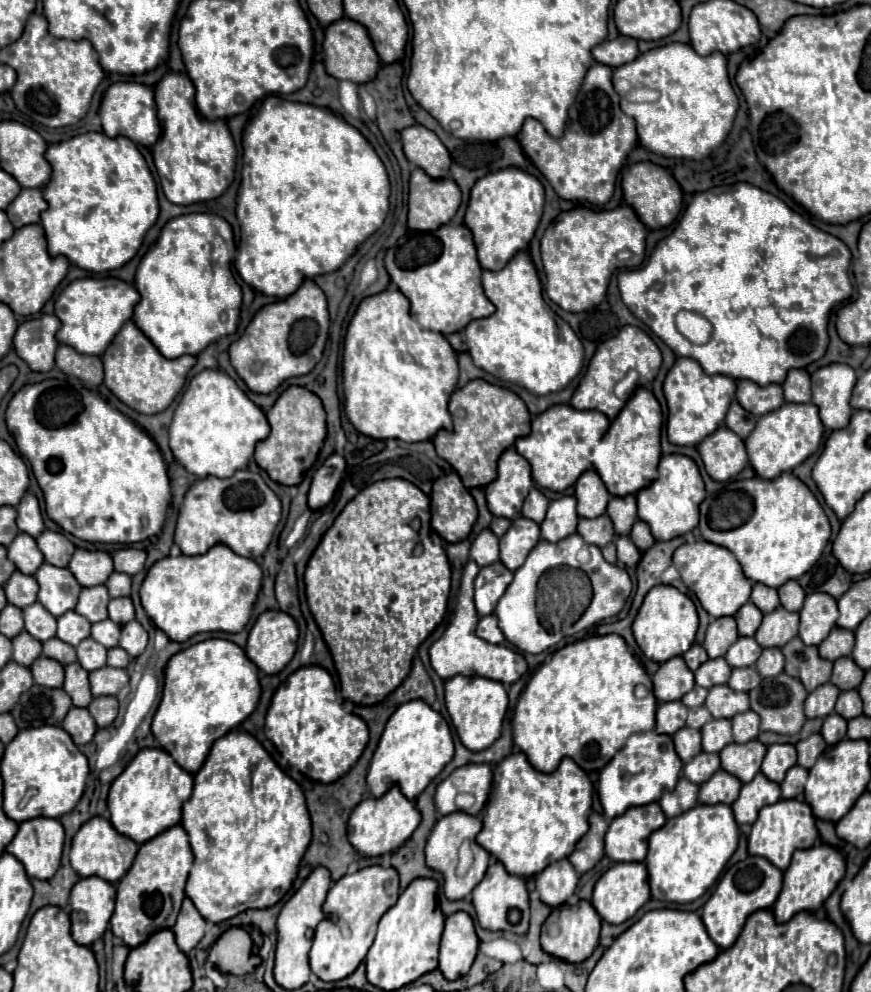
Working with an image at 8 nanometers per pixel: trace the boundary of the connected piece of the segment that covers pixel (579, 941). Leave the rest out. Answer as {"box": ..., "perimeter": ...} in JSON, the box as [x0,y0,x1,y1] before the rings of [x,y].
{"box":[542,900,602,964],"perimeter":[[[580,900],[574,906],[562,904],[562,906],[552,910],[552,914],[548,916],[548,920],[542,926],[542,948],[548,954],[558,956],[566,962],[572,962],[572,964],[582,962],[594,952],[594,948],[598,944],[600,924],[602,924],[602,920],[600,920],[598,912],[594,910],[594,906],[588,900]]]}

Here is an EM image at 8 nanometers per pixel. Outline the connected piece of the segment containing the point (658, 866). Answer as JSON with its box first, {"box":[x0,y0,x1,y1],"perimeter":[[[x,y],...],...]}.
{"box":[646,804,738,904],"perimeter":[[[696,804],[694,808],[686,810],[684,814],[676,818],[668,818],[666,824],[650,836],[648,844],[648,856],[646,856],[646,868],[648,868],[648,878],[650,878],[650,890],[652,898],[662,900],[662,902],[678,902],[686,904],[696,898],[700,898],[722,874],[726,862],[738,848],[738,824],[734,820],[734,814],[728,804]]]}

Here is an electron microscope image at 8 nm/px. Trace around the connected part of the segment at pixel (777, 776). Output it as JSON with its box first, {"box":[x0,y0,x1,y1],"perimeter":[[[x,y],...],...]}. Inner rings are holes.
{"box":[762,744,796,782],"perimeter":[[[772,744],[768,746],[766,758],[762,762],[762,772],[774,782],[782,782],[788,768],[796,764],[796,748],[792,744]]]}

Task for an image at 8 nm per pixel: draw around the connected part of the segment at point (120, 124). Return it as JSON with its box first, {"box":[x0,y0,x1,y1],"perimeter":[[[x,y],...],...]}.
{"box":[100,82,162,146],"perimeter":[[[116,82],[112,84],[102,98],[100,104],[100,118],[102,118],[102,128],[104,134],[114,138],[114,136],[126,136],[136,144],[152,146],[162,132],[162,126],[156,116],[156,106],[154,106],[154,90],[146,84],[140,82]]]}

